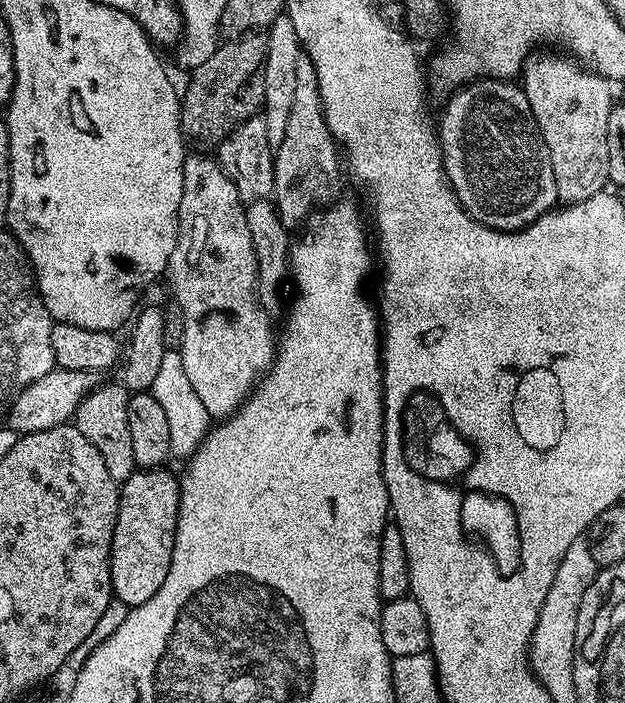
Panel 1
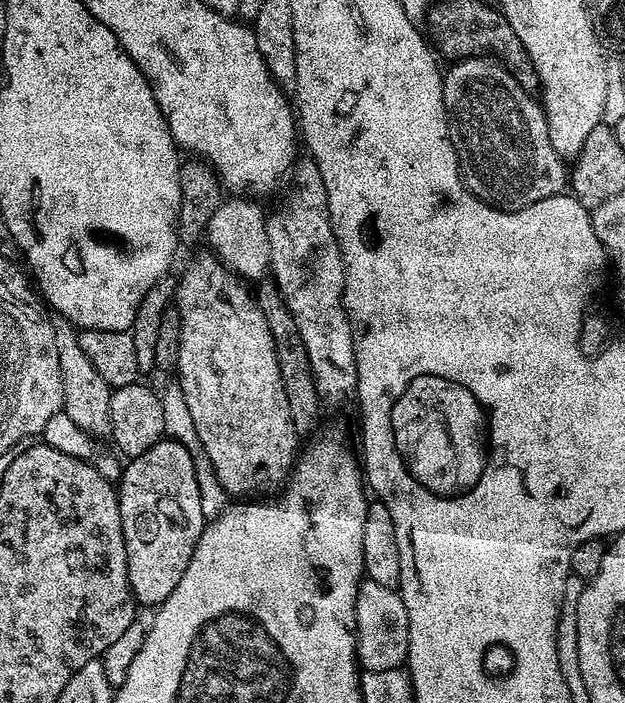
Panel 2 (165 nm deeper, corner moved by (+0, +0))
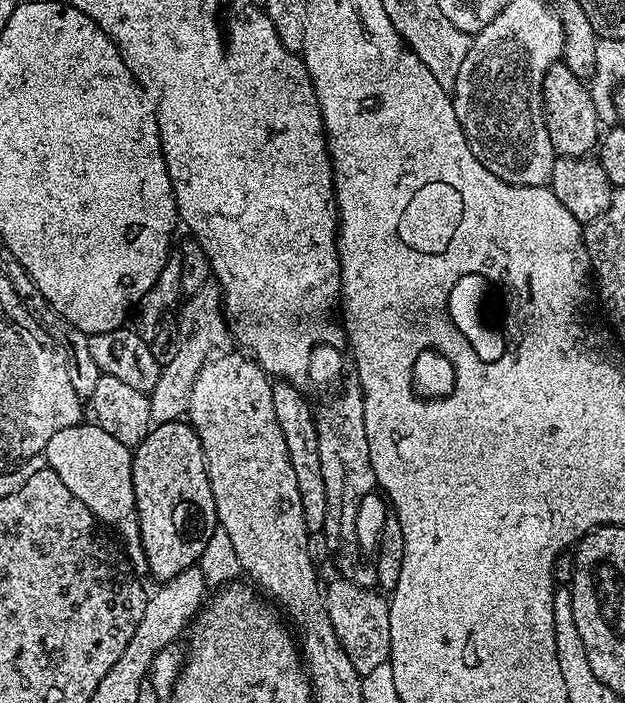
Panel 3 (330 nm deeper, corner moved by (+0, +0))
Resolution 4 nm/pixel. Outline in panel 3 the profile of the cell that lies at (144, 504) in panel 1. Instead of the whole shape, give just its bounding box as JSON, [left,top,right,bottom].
[132,419,218,582]

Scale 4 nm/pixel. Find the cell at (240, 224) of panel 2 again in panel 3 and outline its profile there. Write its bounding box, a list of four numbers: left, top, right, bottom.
[149,286,233,425]

